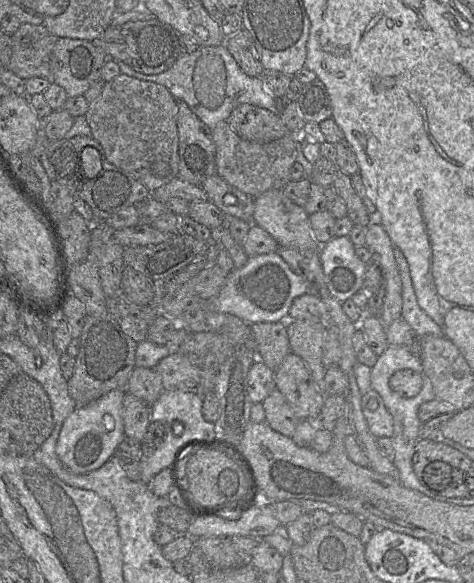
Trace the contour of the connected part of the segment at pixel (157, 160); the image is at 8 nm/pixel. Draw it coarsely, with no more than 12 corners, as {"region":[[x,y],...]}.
{"region":[[121,73],[85,116],[150,191],[178,177],[178,101]]}

